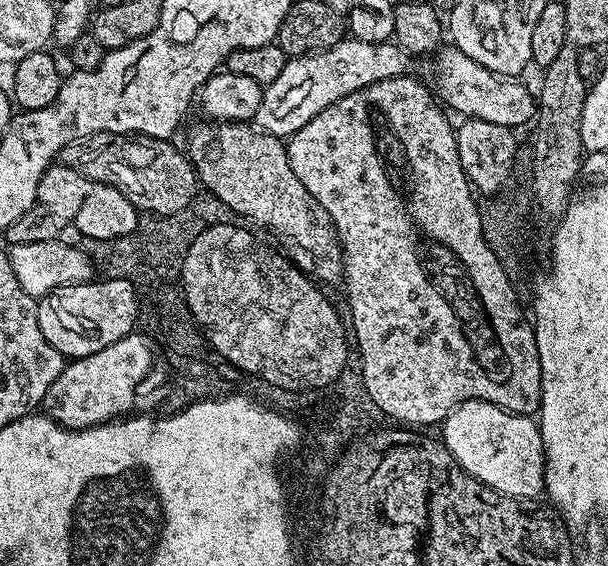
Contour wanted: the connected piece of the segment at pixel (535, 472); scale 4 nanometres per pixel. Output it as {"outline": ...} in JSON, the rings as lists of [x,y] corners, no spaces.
{"outline":[[[467,401],[444,418],[443,429],[444,446],[450,451],[457,465],[465,469],[469,476],[507,497],[536,499],[541,496],[544,487],[544,444],[539,424],[531,416],[508,413],[485,401]]]}

